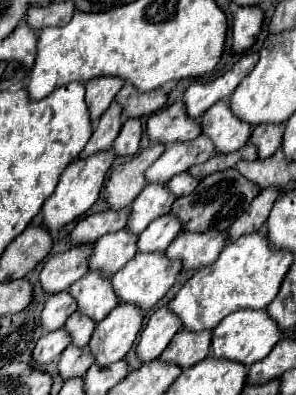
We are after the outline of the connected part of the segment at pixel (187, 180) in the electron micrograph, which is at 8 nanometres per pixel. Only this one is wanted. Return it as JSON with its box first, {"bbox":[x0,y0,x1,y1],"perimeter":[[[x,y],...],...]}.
{"bbox":[168,172,198,198],"perimeter":[[[184,172],[184,174],[178,174],[178,176],[174,176],[170,182],[168,182],[168,188],[172,190],[172,194],[176,194],[178,198],[180,196],[186,196],[186,194],[190,194],[196,186],[198,186],[198,178],[194,178],[192,174],[188,174],[188,172]]]}

